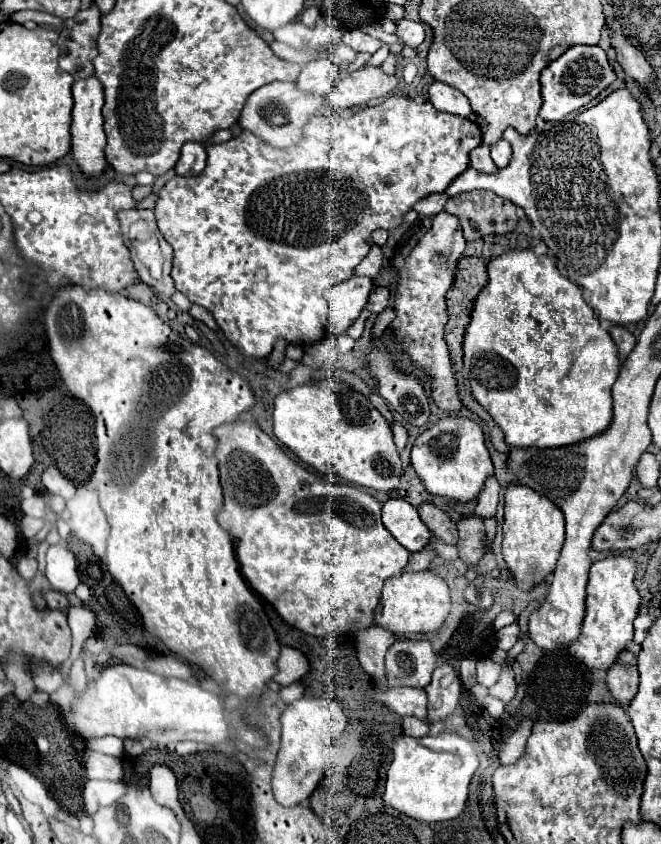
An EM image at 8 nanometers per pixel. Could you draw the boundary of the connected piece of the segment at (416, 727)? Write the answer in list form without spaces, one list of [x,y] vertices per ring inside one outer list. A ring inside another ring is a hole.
[[[403,717],[403,733],[411,737],[423,737],[429,733],[429,727],[415,717]]]

